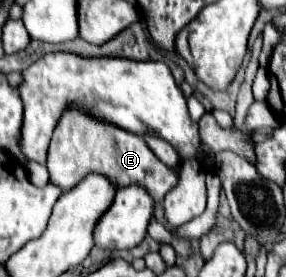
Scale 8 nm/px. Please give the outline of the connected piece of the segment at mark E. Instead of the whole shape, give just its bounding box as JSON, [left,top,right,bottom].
[47,107,177,203]

